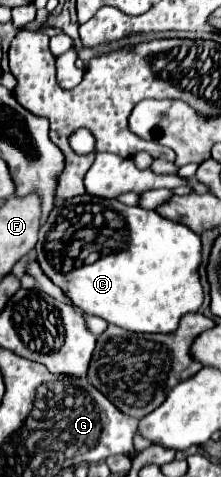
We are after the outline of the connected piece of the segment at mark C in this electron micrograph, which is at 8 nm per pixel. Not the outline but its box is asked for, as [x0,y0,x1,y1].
[36,193,204,333]

